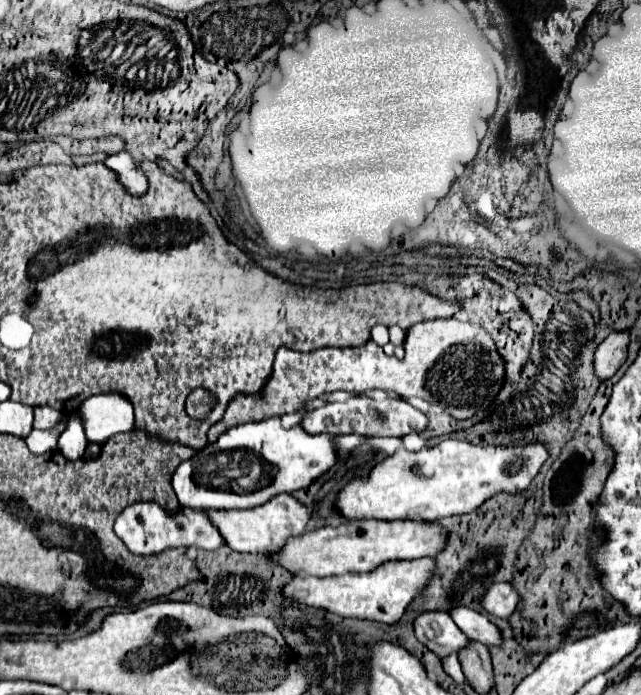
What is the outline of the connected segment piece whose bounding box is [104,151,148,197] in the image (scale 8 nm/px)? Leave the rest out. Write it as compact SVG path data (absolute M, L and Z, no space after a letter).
M122 151L118 155L109 155L105 159L104 164L118 174L120 183L134 197L142 197L148 191L148 181L146 181L148 177L130 159L130 153Z

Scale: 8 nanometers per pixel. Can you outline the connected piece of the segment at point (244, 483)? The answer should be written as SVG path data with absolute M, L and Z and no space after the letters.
M278 417L260 423L244 423L240 427L228 429L214 445L206 445L192 459L184 461L174 477L172 485L178 495L180 505L190 509L252 509L270 501L280 493L294 493L298 489L306 489L320 475L330 471L338 463L338 447L332 435L310 435L302 429L302 425L294 425L290 429L282 427Z

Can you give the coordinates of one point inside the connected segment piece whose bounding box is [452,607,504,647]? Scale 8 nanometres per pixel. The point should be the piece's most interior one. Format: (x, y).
(477, 626)

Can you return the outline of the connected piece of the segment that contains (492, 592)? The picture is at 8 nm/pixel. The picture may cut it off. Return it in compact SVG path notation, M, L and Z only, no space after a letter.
M496 583L484 593L484 599L480 603L484 611L496 617L510 617L518 609L520 595L510 583Z

